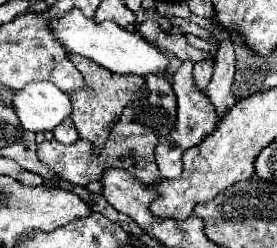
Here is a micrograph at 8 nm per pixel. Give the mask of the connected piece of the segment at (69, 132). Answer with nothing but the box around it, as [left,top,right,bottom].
[54,118,80,144]

